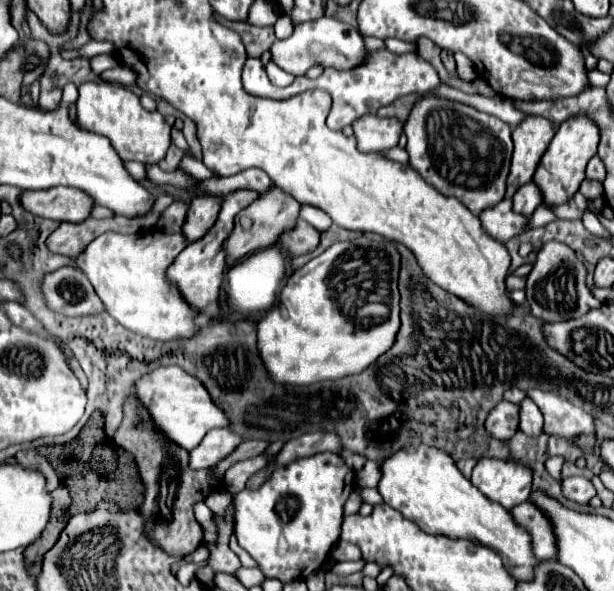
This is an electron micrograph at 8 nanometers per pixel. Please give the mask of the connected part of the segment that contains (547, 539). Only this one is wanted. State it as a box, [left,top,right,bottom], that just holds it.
[510,502,556,560]

